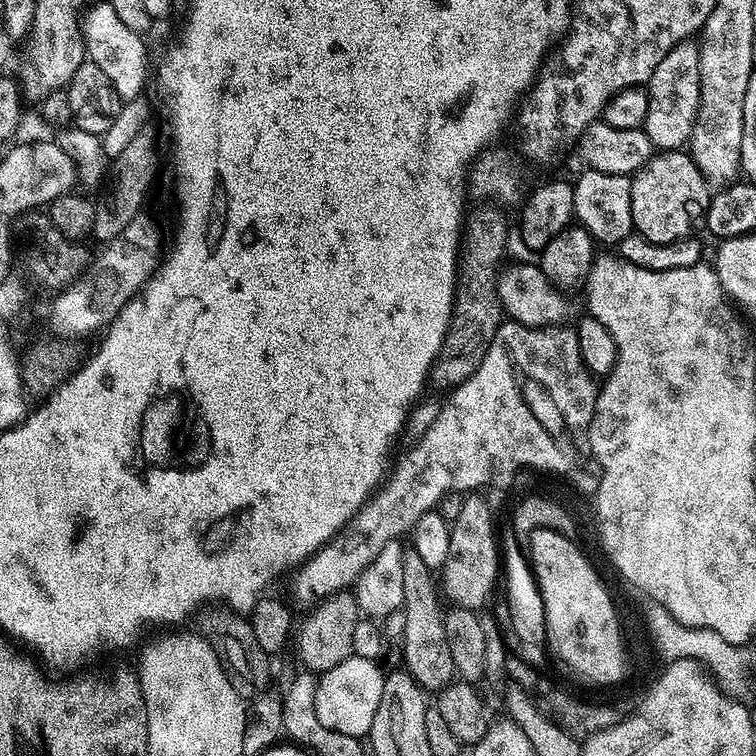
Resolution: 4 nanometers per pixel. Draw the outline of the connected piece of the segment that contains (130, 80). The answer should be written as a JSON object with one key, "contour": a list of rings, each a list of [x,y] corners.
{"contour":[[[110,2],[96,4],[88,13],[83,13],[79,21],[80,39],[84,42],[85,57],[106,78],[110,78],[114,86],[115,95],[121,101],[136,99],[145,91],[144,83],[150,80],[150,64],[148,68],[148,52],[144,49],[145,37],[139,32],[130,30],[118,19],[118,14],[114,14],[114,6]]]}

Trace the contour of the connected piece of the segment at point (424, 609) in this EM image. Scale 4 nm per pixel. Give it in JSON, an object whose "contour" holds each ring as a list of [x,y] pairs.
{"contour":[[[415,547],[404,548],[402,560],[402,598],[404,607],[404,664],[403,667],[416,679],[421,688],[436,694],[453,683],[457,675],[454,658],[450,658],[450,646],[446,642],[446,612],[440,609],[438,580],[434,577],[433,569],[422,562]]]}

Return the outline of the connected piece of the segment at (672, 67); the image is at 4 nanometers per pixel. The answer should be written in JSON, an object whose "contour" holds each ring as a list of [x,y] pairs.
{"contour":[[[695,39],[683,40],[658,66],[646,85],[648,110],[643,129],[660,150],[680,150],[692,139],[700,110],[700,46]]]}

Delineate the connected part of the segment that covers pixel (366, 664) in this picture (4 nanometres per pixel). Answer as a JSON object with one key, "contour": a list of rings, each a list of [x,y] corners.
{"contour":[[[350,655],[345,662],[334,666],[334,669],[321,673],[317,679],[315,709],[318,720],[326,729],[356,739],[367,737],[371,733],[386,675],[380,666],[377,661]]]}

